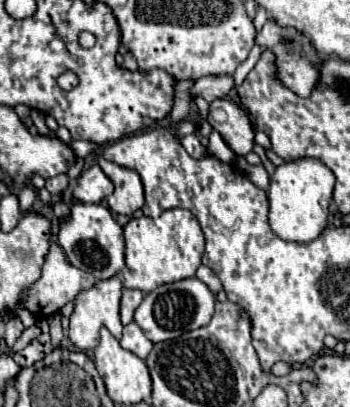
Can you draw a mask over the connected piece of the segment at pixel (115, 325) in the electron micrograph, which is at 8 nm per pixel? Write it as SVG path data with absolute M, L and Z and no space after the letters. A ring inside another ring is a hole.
M112 276L108 280L98 280L92 288L82 290L74 300L74 312L70 316L68 336L72 344L80 350L94 350L98 344L98 332L106 326L118 340L122 336L122 322L120 322L120 296L122 296L122 280Z

